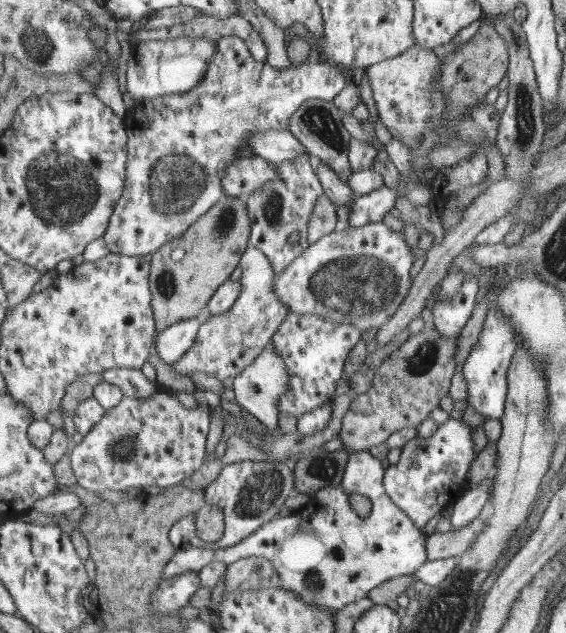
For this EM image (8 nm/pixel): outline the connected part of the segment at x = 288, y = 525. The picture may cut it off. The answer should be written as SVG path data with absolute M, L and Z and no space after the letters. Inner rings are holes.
M369 450L351 452L341 485L321 488L294 510L292 515L285 516L283 519L273 518L237 545L221 550L208 549L204 545L199 545L188 551L176 551L171 562L163 569L161 578L166 580L189 571L199 572L215 560L228 565L247 557L261 557L273 562L283 587L293 590L299 600L305 600L313 606L325 606L331 612L337 613L351 602L369 597L369 592L383 582L416 572L429 560L426 549L427 536L419 529L419 525L389 497L385 487L386 473L381 459L373 457ZM351 493L365 495L372 502L372 509L367 517L361 517L351 507L351 499L349 499Z

